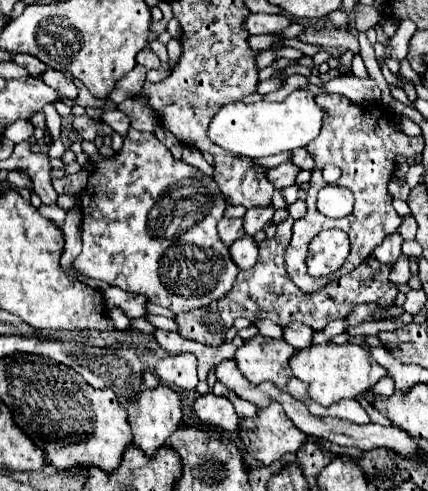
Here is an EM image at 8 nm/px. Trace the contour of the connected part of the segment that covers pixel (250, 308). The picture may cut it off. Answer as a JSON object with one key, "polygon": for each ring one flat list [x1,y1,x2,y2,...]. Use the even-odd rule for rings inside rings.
{"polygon":[[289,216,277,225,274,237,267,238,259,244,257,264,251,270,239,272,239,276,235,278,235,284,227,292,227,296,219,298,215,304,207,304,203,308,199,308,199,310,177,314,175,316,175,322,179,326,177,332,187,340,195,340,205,346,219,346,225,342,225,332,231,328,231,324,239,316,247,318,251,324,255,324,259,318,261,320,269,318,283,328,293,322,303,322,317,332,317,330,323,330,331,320,345,318,351,312,351,308,357,304,375,302,383,308,389,308,393,304,393,300,397,296,397,286,389,284,389,280,387,280,391,266,381,264,375,258,367,258,359,268,329,282,319,292,311,292,311,294,301,292,287,276,285,264,283,264,283,254,285,254,285,249,292,238,293,224,294,219]]}

